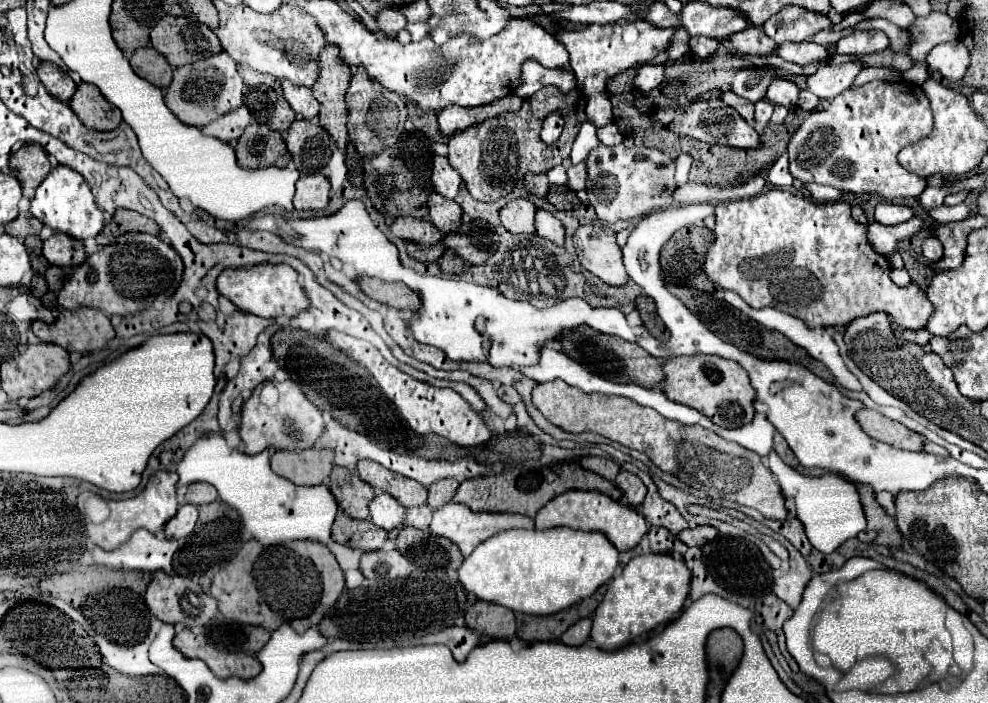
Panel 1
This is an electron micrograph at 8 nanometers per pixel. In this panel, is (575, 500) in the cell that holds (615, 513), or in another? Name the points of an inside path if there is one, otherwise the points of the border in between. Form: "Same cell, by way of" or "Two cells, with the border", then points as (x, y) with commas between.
Same cell, by way of (585, 520)

